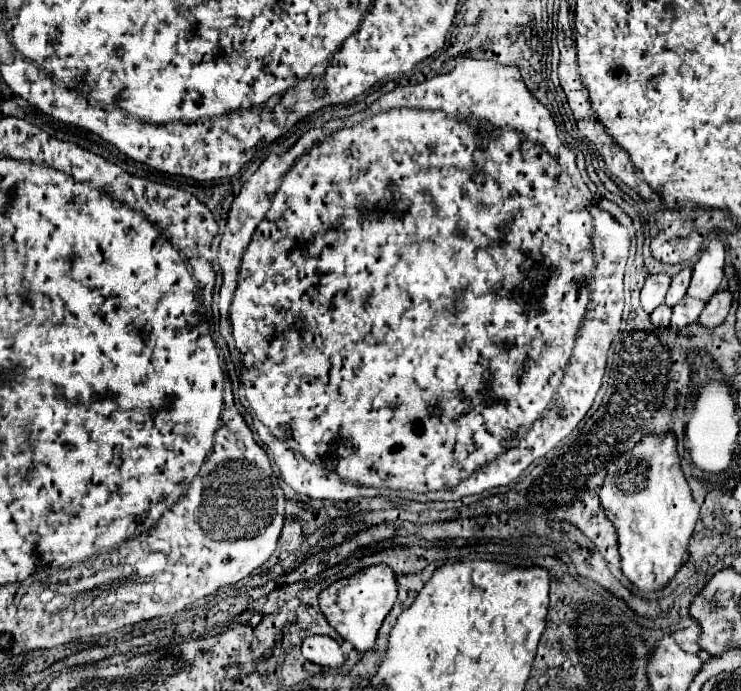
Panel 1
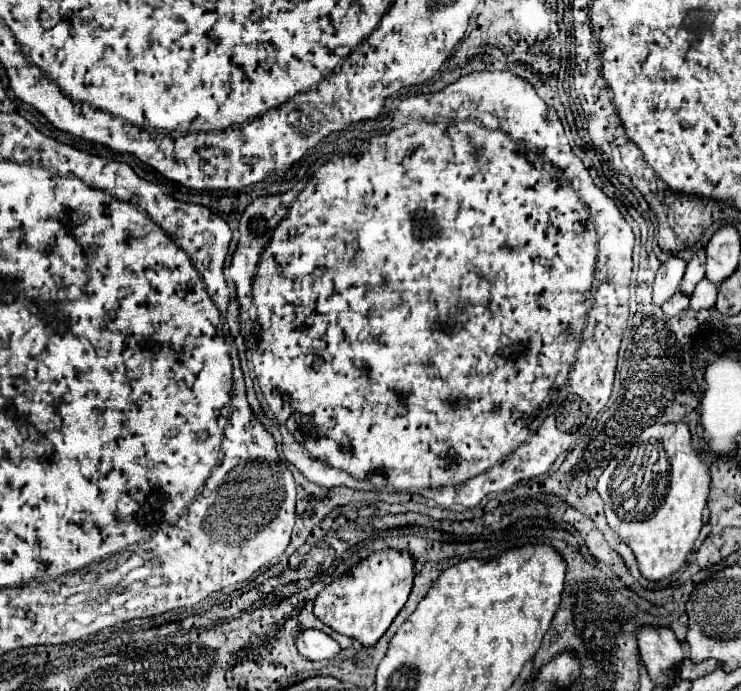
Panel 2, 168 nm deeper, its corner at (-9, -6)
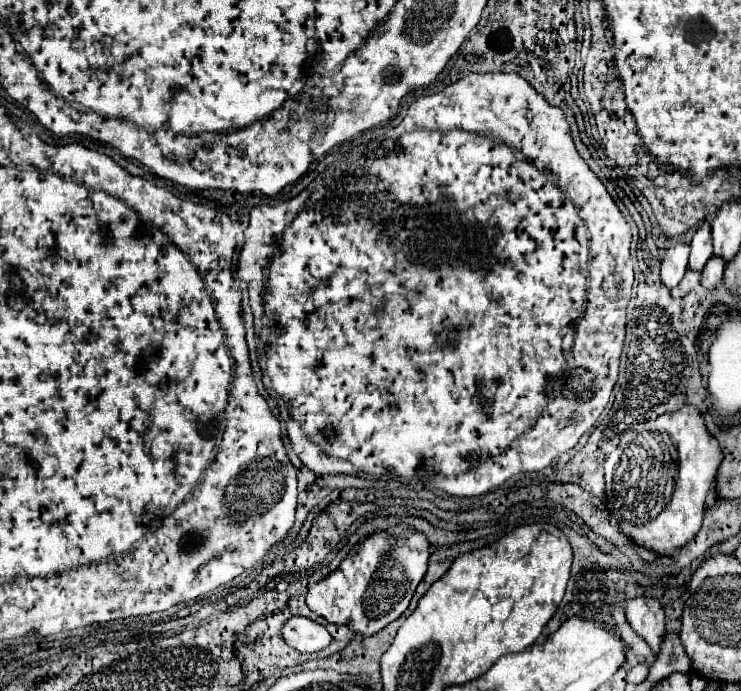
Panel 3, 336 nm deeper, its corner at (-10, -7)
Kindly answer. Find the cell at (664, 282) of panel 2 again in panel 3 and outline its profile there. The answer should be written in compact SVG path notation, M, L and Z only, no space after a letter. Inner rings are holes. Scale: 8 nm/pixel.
M678 242L676 246L666 250L666 256L662 260L662 272L660 272L664 286L668 288L678 286L688 266L688 254L690 254L690 246L684 242Z

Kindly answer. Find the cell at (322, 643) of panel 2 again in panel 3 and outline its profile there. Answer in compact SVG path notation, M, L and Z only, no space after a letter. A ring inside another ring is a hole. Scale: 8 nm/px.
M304 616L288 618L282 624L280 632L286 644L296 648L298 652L318 652L332 642L332 636L320 622L314 622Z

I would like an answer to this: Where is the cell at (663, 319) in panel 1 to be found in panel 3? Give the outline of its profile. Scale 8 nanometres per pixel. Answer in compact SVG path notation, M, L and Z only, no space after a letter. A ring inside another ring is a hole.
M686 270L686 274L684 274L684 278L680 280L680 284L672 290L672 296L676 298L676 294L678 294L678 298L682 298L682 296L686 296L694 286L698 286L698 282L700 282L700 272L696 272L696 270Z

